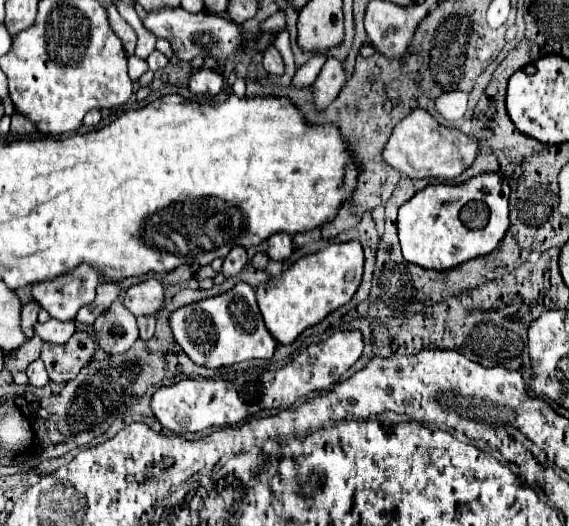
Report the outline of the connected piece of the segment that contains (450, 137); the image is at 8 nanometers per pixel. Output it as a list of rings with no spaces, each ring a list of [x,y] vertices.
[[[415,109],[393,129],[393,135],[383,151],[383,157],[393,169],[399,169],[411,179],[421,177],[455,179],[473,165],[479,151],[477,147],[479,147],[477,137],[465,135],[455,127],[443,127],[425,109]]]

